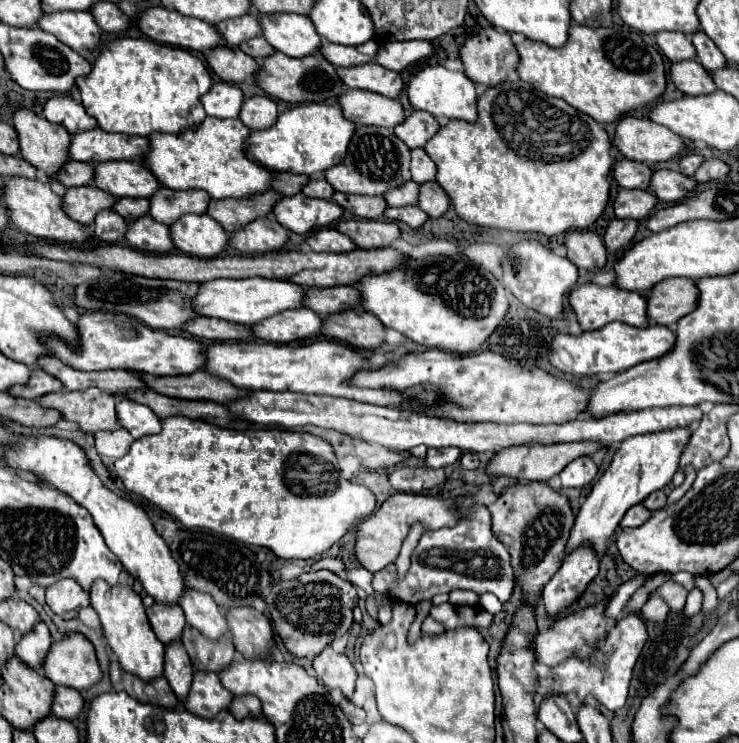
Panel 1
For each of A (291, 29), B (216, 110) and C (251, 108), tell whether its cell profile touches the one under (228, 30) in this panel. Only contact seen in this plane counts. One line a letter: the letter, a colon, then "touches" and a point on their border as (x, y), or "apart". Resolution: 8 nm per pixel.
A: touches (258, 22)
B: apart
C: apart

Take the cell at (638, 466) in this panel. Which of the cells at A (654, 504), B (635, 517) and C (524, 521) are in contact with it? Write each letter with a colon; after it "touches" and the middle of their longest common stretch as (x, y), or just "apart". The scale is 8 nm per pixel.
A: touches (651, 493)
B: touches (628, 509)
C: touches (569, 533)

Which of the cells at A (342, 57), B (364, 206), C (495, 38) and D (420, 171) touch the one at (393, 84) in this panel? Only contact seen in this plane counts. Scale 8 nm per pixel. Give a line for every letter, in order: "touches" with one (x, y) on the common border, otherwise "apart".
A: touches (355, 65)
B: apart
C: apart
D: apart

